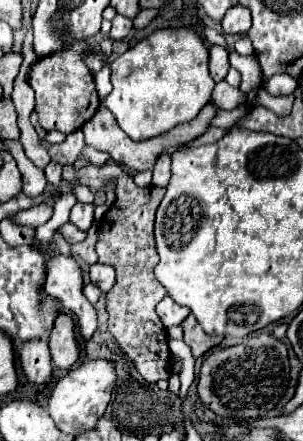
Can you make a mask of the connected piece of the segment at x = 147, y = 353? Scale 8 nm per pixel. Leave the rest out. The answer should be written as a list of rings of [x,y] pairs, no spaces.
[[[71,164],[63,166],[63,178],[67,182],[75,178],[75,172],[82,185],[98,189],[102,189],[107,180],[116,179],[117,200],[99,222],[99,238],[95,246],[99,254],[97,262],[111,264],[117,272],[117,282],[105,296],[107,312],[109,312],[109,332],[115,336],[121,350],[133,360],[137,372],[147,382],[169,380],[171,352],[167,348],[167,328],[161,324],[159,316],[155,314],[155,304],[159,304],[167,296],[167,290],[153,274],[153,268],[159,262],[153,240],[153,222],[155,222],[155,210],[165,196],[165,188],[157,188],[157,186],[139,188],[135,186],[133,178],[125,174],[117,164],[87,166],[83,170],[75,170]]]

